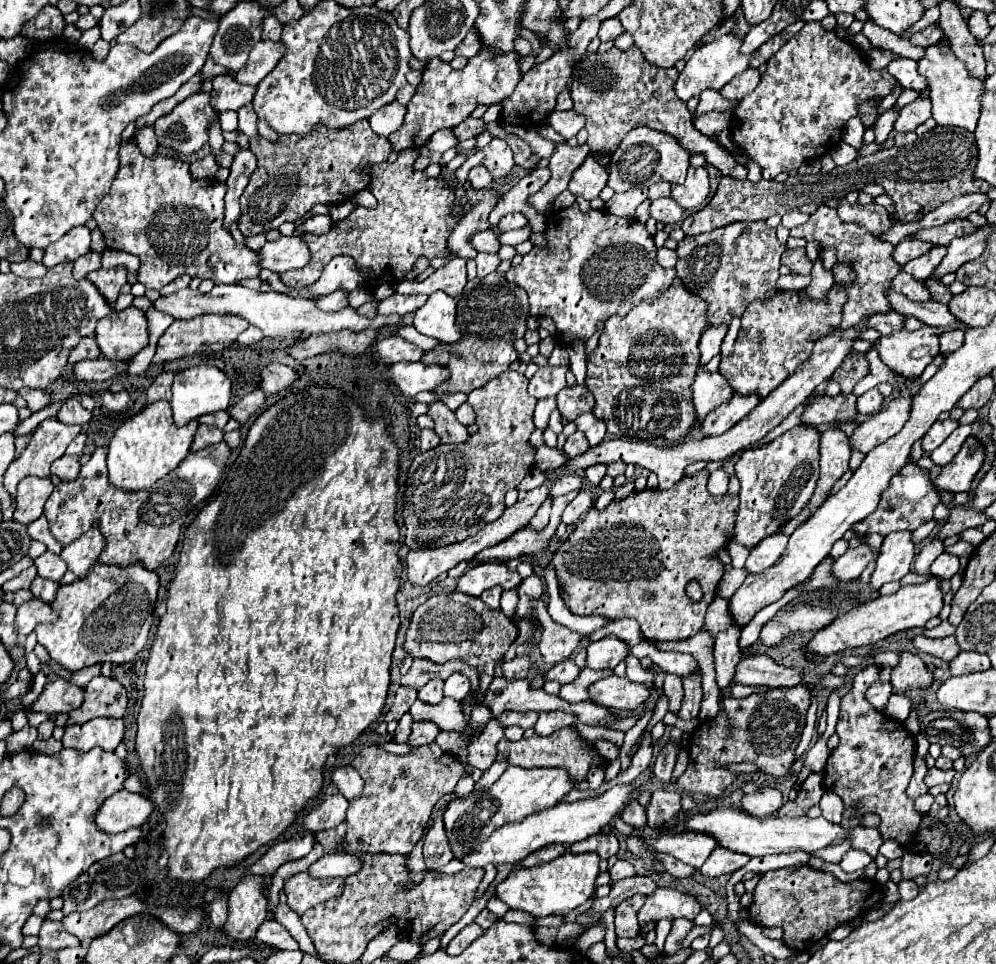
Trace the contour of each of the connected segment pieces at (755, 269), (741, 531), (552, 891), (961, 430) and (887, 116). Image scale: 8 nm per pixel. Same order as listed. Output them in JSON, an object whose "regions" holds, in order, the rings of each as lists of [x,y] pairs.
{"regions":[[[[763,220],[757,222],[735,222],[725,228],[717,228],[699,236],[685,236],[677,246],[677,278],[683,282],[687,292],[703,298],[707,302],[705,318],[709,326],[729,324],[733,318],[739,318],[747,306],[755,300],[767,300],[775,294],[775,282],[779,278],[779,258],[785,248],[779,246],[775,230],[767,228]]],[[[797,425],[773,442],[741,454],[735,464],[735,474],[741,480],[739,518],[733,534],[735,542],[753,548],[765,536],[775,534],[783,522],[799,514],[809,502],[819,478],[819,444],[820,433],[816,429]]],[[[563,854],[551,864],[541,864],[535,868],[515,868],[505,882],[497,886],[497,896],[517,910],[525,910],[537,918],[549,914],[569,914],[573,908],[587,902],[595,892],[595,880],[599,876],[599,854]]],[[[957,426],[955,432],[951,432],[951,436],[949,436],[935,452],[931,452],[931,460],[933,460],[937,466],[949,464],[949,462],[955,458],[955,454],[959,452],[961,444],[967,440],[969,434],[971,434],[971,426]]],[[[894,106],[881,114],[874,126],[875,142],[883,144],[893,130],[893,124],[899,116],[899,110]]]]}

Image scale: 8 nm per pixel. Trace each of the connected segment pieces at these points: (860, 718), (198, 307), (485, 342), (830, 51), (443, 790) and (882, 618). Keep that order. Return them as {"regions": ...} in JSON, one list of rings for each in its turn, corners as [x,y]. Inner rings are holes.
{"regions":[[[[865,666],[855,674],[849,692],[841,698],[841,718],[837,724],[837,734],[841,738],[839,746],[831,752],[825,768],[825,788],[841,796],[845,802],[843,816],[849,818],[851,806],[861,802],[859,814],[875,812],[881,818],[879,832],[883,838],[897,840],[903,848],[911,852],[929,852],[929,854],[945,854],[951,840],[945,834],[941,822],[931,816],[917,814],[913,810],[913,800],[907,798],[905,788],[913,774],[915,760],[915,740],[901,722],[881,714],[873,708],[865,692],[879,678],[879,666]]],[[[213,286],[213,290],[209,294],[199,294],[197,290],[185,288],[185,290],[177,290],[175,294],[169,296],[161,296],[159,300],[155,300],[155,310],[165,312],[173,318],[195,318],[199,314],[233,314],[239,318],[245,318],[251,326],[257,326],[263,330],[265,336],[287,336],[293,332],[305,332],[309,334],[323,334],[323,332],[339,332],[339,330],[353,330],[359,332],[363,328],[381,328],[381,326],[395,326],[401,322],[401,316],[391,314],[391,316],[375,316],[373,320],[367,320],[365,316],[359,316],[355,308],[347,308],[347,310],[339,310],[339,312],[321,312],[319,308],[315,308],[315,304],[307,298],[301,296],[285,296],[279,294],[275,290],[263,292],[263,290],[251,290],[247,286]]],[[[491,272],[485,278],[473,278],[467,282],[463,294],[457,298],[457,328],[461,340],[455,344],[437,344],[433,350],[423,352],[423,362],[439,364],[449,370],[449,378],[433,388],[433,394],[469,394],[475,388],[485,386],[489,380],[499,376],[515,362],[519,356],[513,342],[525,336],[529,318],[529,298],[527,292],[507,282],[503,274]]],[[[805,22],[805,26],[767,62],[759,86],[751,96],[745,96],[733,110],[731,136],[753,162],[763,170],[765,180],[773,180],[781,172],[797,170],[803,160],[819,158],[839,146],[845,122],[857,116],[857,104],[871,98],[885,98],[897,81],[887,70],[871,70],[867,60],[855,46],[841,40],[835,32],[827,32],[819,22]]],[[[435,742],[405,756],[395,756],[379,746],[365,748],[353,768],[365,780],[363,798],[351,800],[347,808],[347,852],[391,852],[409,854],[421,840],[423,828],[433,806],[445,794],[455,790],[455,784],[471,766],[461,766],[455,754],[443,752]]],[[[931,576],[923,584],[901,586],[891,596],[877,596],[871,602],[859,604],[857,608],[853,608],[845,616],[837,618],[827,628],[819,630],[815,634],[815,638],[805,646],[805,650],[807,650],[807,656],[825,658],[825,656],[831,656],[831,654],[839,654],[839,652],[843,652],[847,648],[867,646],[867,644],[873,644],[877,640],[883,640],[883,638],[891,636],[891,634],[901,632],[901,630],[907,630],[907,628],[917,628],[917,626],[923,628],[927,624],[927,620],[939,616],[941,608],[943,608],[941,578],[939,576]]]]}

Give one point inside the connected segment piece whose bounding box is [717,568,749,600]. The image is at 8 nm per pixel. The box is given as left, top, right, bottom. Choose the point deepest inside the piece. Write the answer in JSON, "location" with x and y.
{"location":[731,580]}

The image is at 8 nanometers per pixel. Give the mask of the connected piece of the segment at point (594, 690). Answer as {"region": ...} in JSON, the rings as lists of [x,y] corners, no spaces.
{"region":[[[609,676],[593,682],[589,686],[589,696],[593,702],[603,704],[605,708],[635,710],[647,700],[649,688],[643,684],[633,684],[629,678]]]}

